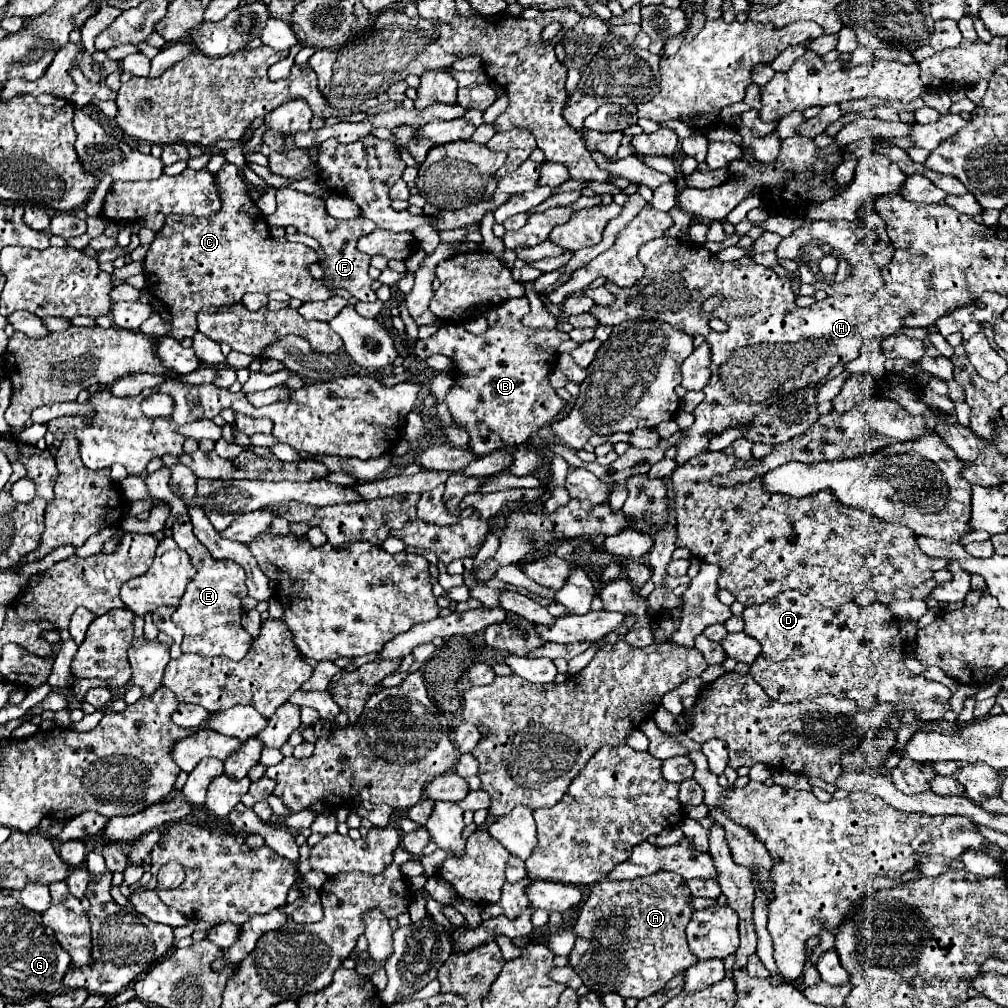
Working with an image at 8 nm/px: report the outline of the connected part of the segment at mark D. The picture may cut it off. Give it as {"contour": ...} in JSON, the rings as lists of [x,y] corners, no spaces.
{"contour":[[[786,590],[776,594],[772,600],[760,606],[748,606],[742,614],[744,634],[756,638],[762,646],[760,656],[750,666],[752,678],[764,688],[764,692],[778,702],[796,702],[804,698],[816,698],[822,694],[832,694],[836,698],[858,700],[862,708],[872,708],[880,702],[894,702],[898,706],[914,704],[924,706],[922,712],[916,712],[924,720],[940,720],[950,710],[950,688],[940,682],[930,682],[922,676],[912,674],[906,664],[906,640],[900,634],[900,622],[882,602],[872,602],[870,606],[860,606],[848,602],[840,608],[826,608],[816,600],[800,594],[798,590]]]}

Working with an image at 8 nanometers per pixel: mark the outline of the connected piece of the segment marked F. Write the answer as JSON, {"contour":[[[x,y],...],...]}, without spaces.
{"contour":[[[278,188],[276,192],[276,211],[266,217],[271,227],[294,226],[300,234],[308,234],[314,240],[318,240],[320,248],[324,250],[324,258],[320,260],[320,266],[324,270],[324,284],[332,290],[344,288],[348,290],[356,300],[360,302],[376,302],[376,290],[372,288],[372,278],[368,276],[370,268],[370,256],[362,254],[356,248],[356,242],[360,236],[370,234],[376,230],[376,224],[368,222],[366,218],[354,218],[354,220],[338,220],[332,218],[326,210],[326,204],[322,198],[292,190],[292,188]]]}

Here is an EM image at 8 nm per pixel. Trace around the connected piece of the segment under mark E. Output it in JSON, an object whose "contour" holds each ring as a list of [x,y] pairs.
{"contour":[[[188,516],[178,518],[172,530],[174,540],[182,550],[190,554],[192,564],[198,570],[196,578],[188,584],[186,594],[180,600],[180,606],[172,614],[172,622],[184,630],[184,640],[180,644],[182,652],[194,652],[202,656],[228,656],[232,660],[240,660],[252,642],[252,636],[240,624],[242,618],[240,600],[248,594],[244,568],[238,566],[236,562],[224,562],[212,558],[208,548],[200,544],[200,540],[194,536]]]}

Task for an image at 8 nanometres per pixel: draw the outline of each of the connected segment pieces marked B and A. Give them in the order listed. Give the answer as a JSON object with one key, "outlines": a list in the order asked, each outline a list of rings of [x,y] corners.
{"outlines":[[[[528,298],[504,300],[496,306],[498,322],[484,334],[474,336],[462,324],[444,324],[426,340],[418,340],[414,352],[420,358],[444,354],[454,358],[454,386],[446,396],[452,420],[470,434],[468,448],[486,456],[504,446],[524,444],[544,426],[552,424],[566,402],[550,386],[550,372],[558,360],[558,346],[570,336],[560,330],[534,330],[522,326],[522,316],[530,310]]],[[[660,870],[660,874],[624,882],[596,882],[588,900],[580,908],[574,934],[592,938],[596,922],[610,914],[628,918],[626,940],[620,946],[596,946],[592,952],[584,954],[580,964],[574,968],[582,982],[600,996],[606,992],[618,992],[624,998],[632,996],[636,1000],[652,996],[664,988],[670,978],[698,962],[688,948],[684,932],[692,914],[692,892],[686,886],[686,880],[678,874]]]]}

